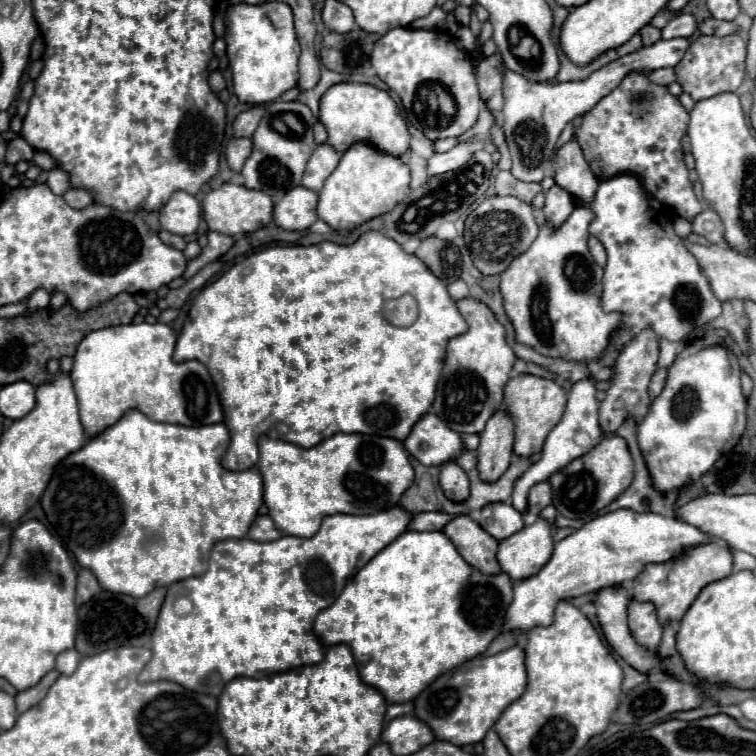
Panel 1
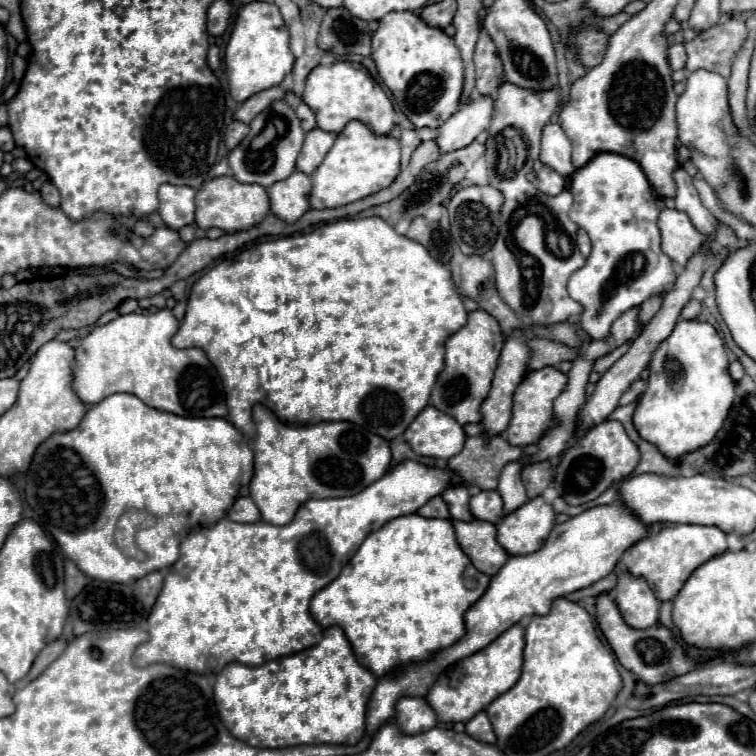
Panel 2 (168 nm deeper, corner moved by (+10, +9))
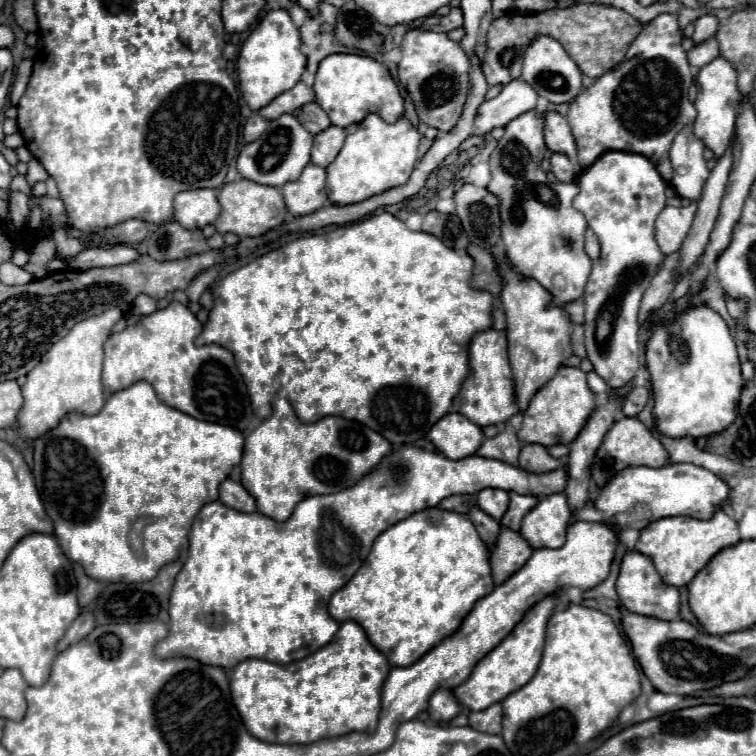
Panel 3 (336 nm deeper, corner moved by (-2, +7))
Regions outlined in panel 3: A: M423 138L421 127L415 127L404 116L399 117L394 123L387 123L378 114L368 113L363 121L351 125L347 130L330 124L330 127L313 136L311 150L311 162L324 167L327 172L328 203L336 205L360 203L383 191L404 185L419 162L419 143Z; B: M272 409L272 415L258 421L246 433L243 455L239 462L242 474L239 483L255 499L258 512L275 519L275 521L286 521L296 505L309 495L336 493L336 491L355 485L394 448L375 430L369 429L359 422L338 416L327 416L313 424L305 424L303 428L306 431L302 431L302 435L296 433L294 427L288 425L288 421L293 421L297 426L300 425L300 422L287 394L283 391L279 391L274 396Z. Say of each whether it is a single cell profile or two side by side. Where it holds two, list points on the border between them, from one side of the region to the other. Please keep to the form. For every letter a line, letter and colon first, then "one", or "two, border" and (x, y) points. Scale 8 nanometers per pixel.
A: two, border (347, 130), (337, 155), (324, 167)
B: one

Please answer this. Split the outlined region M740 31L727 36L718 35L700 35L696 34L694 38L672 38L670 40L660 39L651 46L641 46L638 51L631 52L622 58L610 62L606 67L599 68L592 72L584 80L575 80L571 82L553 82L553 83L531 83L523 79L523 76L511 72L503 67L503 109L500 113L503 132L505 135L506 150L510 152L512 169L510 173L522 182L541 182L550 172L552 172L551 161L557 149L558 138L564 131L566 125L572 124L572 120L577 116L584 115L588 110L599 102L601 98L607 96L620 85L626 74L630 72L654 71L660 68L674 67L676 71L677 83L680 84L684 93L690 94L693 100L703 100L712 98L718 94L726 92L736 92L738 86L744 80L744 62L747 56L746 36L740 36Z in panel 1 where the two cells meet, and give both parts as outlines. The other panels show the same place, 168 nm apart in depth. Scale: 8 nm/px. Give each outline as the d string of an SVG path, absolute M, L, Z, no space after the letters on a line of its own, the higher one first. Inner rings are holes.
M740 31L727 36L718 35L700 35L696 34L690 43L686 54L682 57L682 60L678 62L674 67L676 71L677 83L680 84L684 93L690 94L693 100L703 100L705 98L712 98L712 96L718 96L718 94L726 92L736 92L738 86L742 84L744 80L744 62L747 56L747 39L746 36L740 36Z
M689 38L660 39L651 46L643 45L638 51L610 62L584 80L571 82L531 83L516 72L503 67L504 104L500 119L506 150L510 152L512 159L512 176L522 182L541 182L552 172L551 161L557 149L558 138L566 125L572 124L574 118L584 115L601 98L615 90L626 74L676 67L686 54L691 41Z

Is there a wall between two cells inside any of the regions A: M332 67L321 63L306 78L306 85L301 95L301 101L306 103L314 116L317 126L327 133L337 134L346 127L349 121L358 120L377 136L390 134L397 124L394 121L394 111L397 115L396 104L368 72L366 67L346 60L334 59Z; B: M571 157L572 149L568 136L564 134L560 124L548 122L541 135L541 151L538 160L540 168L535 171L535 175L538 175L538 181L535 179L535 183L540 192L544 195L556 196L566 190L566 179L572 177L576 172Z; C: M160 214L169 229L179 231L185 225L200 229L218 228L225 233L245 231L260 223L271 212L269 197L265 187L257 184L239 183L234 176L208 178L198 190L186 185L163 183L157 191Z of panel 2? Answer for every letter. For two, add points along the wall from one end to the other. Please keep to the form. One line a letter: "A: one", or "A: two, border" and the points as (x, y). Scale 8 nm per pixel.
A: one
B: two, border (540, 165), (545, 164), (549, 166), (565, 179)
C: two, border (196, 190), (194, 193), (194, 224)

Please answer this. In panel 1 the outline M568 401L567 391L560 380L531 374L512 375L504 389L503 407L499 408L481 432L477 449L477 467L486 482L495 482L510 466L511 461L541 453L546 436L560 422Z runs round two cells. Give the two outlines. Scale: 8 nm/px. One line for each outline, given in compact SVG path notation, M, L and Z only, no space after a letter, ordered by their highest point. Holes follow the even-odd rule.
M531 374L512 375L504 389L503 407L514 421L513 453L516 458L529 459L532 454L541 453L546 436L564 415L567 401L567 391L562 388L560 380Z
M505 407L499 408L481 432L477 449L477 467L480 477L486 482L495 482L510 466L515 456L515 425L506 412Z

